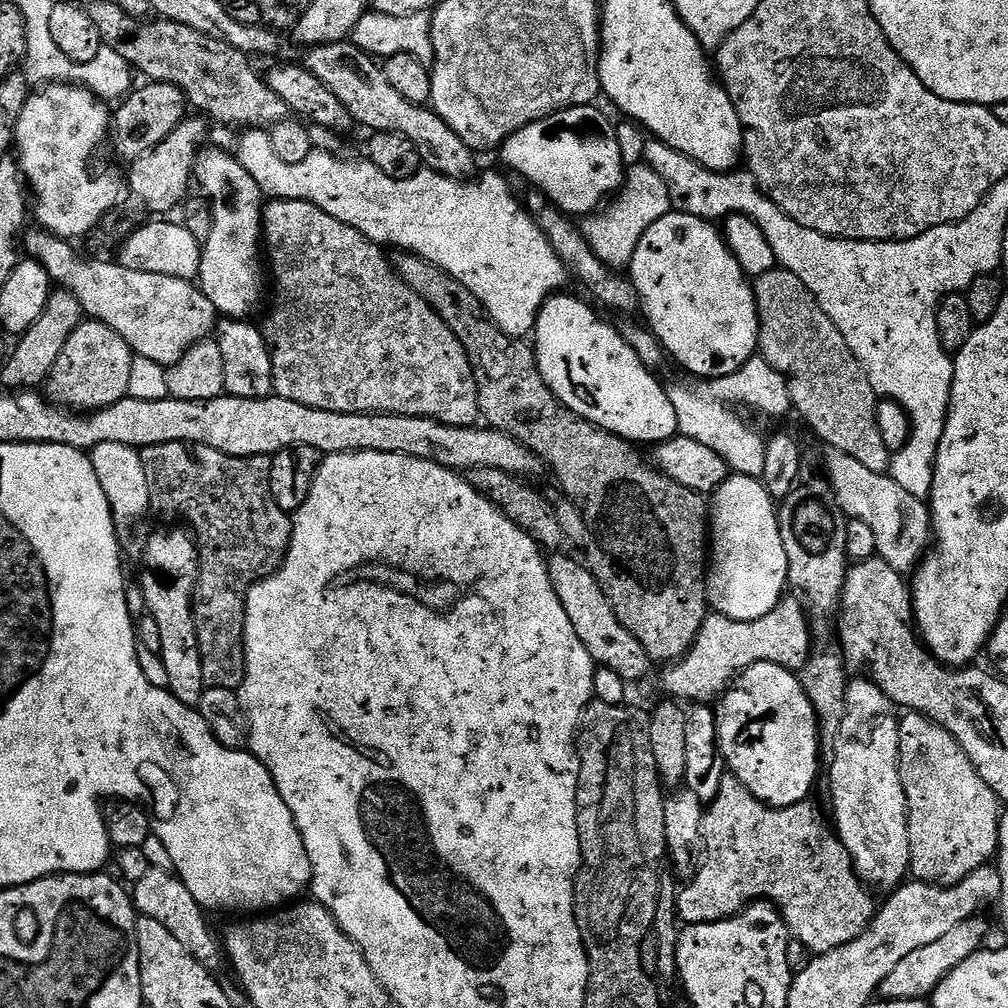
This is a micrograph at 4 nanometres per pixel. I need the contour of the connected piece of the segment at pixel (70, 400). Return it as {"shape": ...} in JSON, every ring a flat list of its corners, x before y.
{"shape":[[85,319,70,334,58,362,46,381,46,396,51,403,77,414,91,414,99,408,114,406,114,402,125,399,130,390,130,366,134,359,132,347,110,326,101,320]]}

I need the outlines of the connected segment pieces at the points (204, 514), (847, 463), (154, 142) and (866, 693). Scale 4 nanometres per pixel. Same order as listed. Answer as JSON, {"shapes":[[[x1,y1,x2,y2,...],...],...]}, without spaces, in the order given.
{"shapes":[[[159,444,149,448,139,449,142,458,142,466,146,466,146,482,150,486,151,511,157,512,160,516,169,516,176,520,181,516,183,523,194,533,194,539,200,549,200,573,196,579,196,594,194,597,194,611,196,614,196,629,198,630,198,646,202,654,202,674,204,683,209,688,230,688,239,689,244,682,244,623,246,622,246,594,259,580,265,580,280,568,284,556,288,553,288,547,292,541,292,516,283,512,274,502,274,494,270,490,270,466,271,459,266,456,231,456,222,454,213,448,207,448,201,444]],[[828,448,826,454,828,457,824,464,828,467,828,485,832,487,834,498,844,515,866,522,866,526,874,530,876,556,879,559,885,560,902,574,911,573,924,559,934,540,929,505,902,490,902,486,898,486,891,475,862,466,862,462,850,458,850,454,842,454,833,448]],[[145,83,145,88,137,87,123,97,120,109,115,109,110,129,111,143,116,143,116,152,127,162,135,162,158,146,186,119,184,91,173,84]],[[853,679,849,683,846,718,842,718,834,754,830,758,832,770,828,778,832,782,832,812,836,815,834,831,844,843,844,848,852,859,852,867,865,885,873,889,892,890,909,875,912,867,908,803,900,777,900,721,892,700,886,698,883,690,872,683,871,679,863,679]]]}

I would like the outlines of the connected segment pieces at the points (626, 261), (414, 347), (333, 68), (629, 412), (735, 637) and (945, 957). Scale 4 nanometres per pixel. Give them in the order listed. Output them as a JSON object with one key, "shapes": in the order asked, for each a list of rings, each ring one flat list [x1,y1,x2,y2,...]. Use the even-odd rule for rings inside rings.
{"shapes":[[[633,121,622,122,616,127,616,137,624,163,631,167,627,169,623,185,620,191,615,193,611,203,603,210,589,215,582,224,583,234,598,254,598,258,602,258,602,262,606,262,613,270,627,269,634,258,634,250,638,250,638,242,642,242,642,234,646,234,646,230,650,230,650,226,654,226,658,218,673,211,666,184,662,182,662,178,658,178,658,174,649,164,642,162,648,141,643,129]],[[269,199,263,205,263,233,262,248,266,253,266,264,272,267,272,280,276,283,276,297,272,300,272,309,268,312,268,317,262,323,262,331,264,333,264,341,270,350,270,362,272,363,272,391,275,395,286,398,290,402,298,402,302,406,310,406,314,410,330,410,338,414,398,414,399,416,421,416,422,418,430,418,442,422,451,428,470,428,473,427,481,419,480,403,478,402,478,386,474,382,474,374,470,366,470,358,466,354,466,350,462,346,462,342,458,342,458,338,454,338,454,334,450,330,450,326,446,326,446,322,442,322,442,318,438,318,438,314,428,305,418,294,414,294,414,290,410,286,406,286,406,282,397,274,396,269,392,267,392,261,386,255,385,249,379,244,375,244,373,240,368,240,358,230,354,230,354,226,346,226,346,222,338,222,338,218,330,218,330,214,326,214,326,210,318,210,318,206,314,206,310,202,302,202,301,200,273,200]],[[351,42,343,44,323,44,317,48,307,49,308,57,302,60,303,67,308,69,346,110,350,110,353,121,364,128,372,128,373,133,393,132,402,134,414,142,414,150,418,150,421,165,427,171,437,172,451,180,464,180,476,168,477,153,431,107,406,102,390,82,386,82,383,67,373,57,365,56,364,52]],[[564,295,550,297,536,316,534,351,546,386,550,386,557,400,574,410,574,414,586,418,603,432,631,440,637,446,655,446,673,439,677,435,678,420,670,404,667,387,656,381,657,373,644,365,618,328,600,320,601,313,587,299,584,301,576,296]],[[796,598,788,599,781,599,780,604,770,610,770,614,750,622,709,614,698,630,692,648,663,669,664,688,672,695,669,697,680,702,716,702,733,687,740,673,755,664,770,662,774,666,793,670,803,668,813,651,814,636,803,603]],[[973,918,962,922,962,926,954,926,954,930,938,938,938,942,930,942,930,946,922,946,922,950,914,950,914,954,902,958,902,962,898,962,898,966,894,966,890,974,886,974,879,995,886,1000,924,1000,931,997,939,983,959,963,985,947,984,935,988,932,988,924,980,919]]]}

